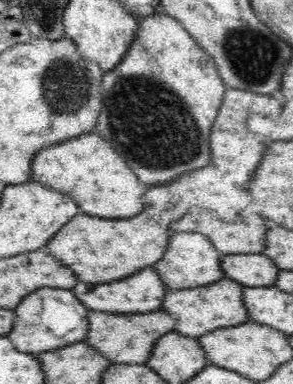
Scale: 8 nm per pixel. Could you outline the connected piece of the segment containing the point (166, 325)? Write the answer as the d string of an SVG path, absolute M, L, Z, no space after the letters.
M162 309L149 313L116 314L90 310L89 331L84 339L93 349L115 364L145 364L158 337L174 331L176 321Z

